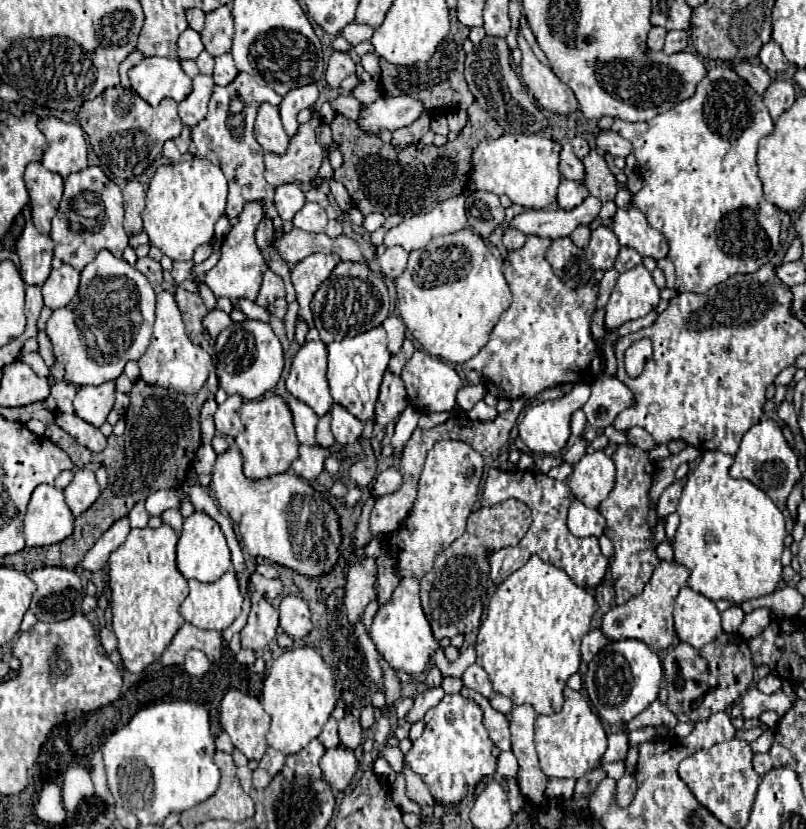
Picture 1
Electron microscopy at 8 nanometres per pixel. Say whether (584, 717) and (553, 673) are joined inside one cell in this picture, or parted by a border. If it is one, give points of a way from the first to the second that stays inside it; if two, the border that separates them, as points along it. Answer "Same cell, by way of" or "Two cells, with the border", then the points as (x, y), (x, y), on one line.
Two cells, with the border (537, 715), (550, 715), (554, 712), (559, 711), (561, 705), (564, 703), (563, 691), (564, 688), (567, 687)

